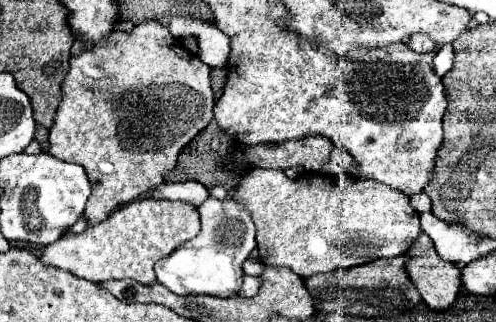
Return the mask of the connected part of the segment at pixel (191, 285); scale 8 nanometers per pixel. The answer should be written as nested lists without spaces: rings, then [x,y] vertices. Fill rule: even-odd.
[[[207,198],[199,206],[201,230],[199,234],[175,248],[173,254],[161,258],[155,266],[157,282],[169,292],[179,296],[209,294],[209,296],[233,296],[241,288],[243,262],[255,248],[255,224],[249,212],[235,198]]]

